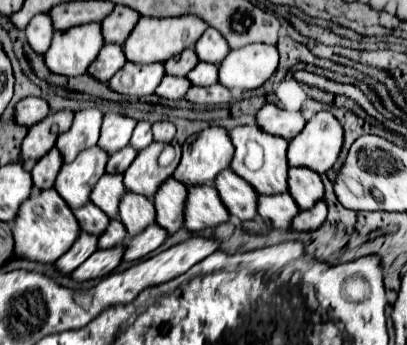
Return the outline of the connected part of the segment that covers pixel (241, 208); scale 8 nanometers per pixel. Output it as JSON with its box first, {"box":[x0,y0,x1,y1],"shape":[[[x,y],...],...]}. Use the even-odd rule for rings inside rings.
{"box":[214,168,258,222],"shape":[[[230,168],[222,170],[216,176],[214,186],[220,194],[220,200],[224,202],[224,206],[228,208],[228,212],[236,220],[244,222],[244,220],[256,218],[256,198],[258,198],[258,194],[236,172],[232,172]]]}

